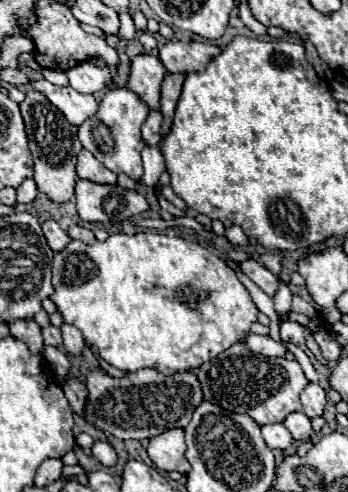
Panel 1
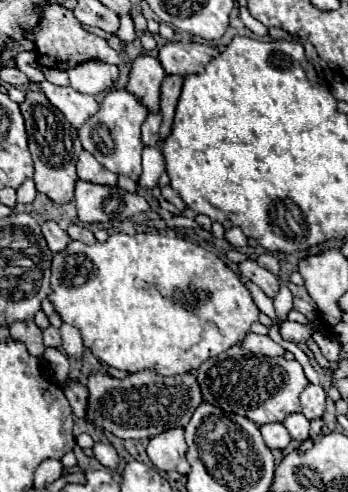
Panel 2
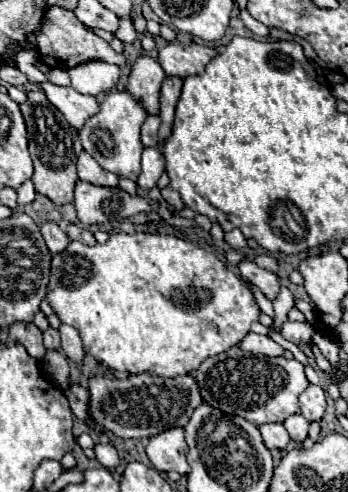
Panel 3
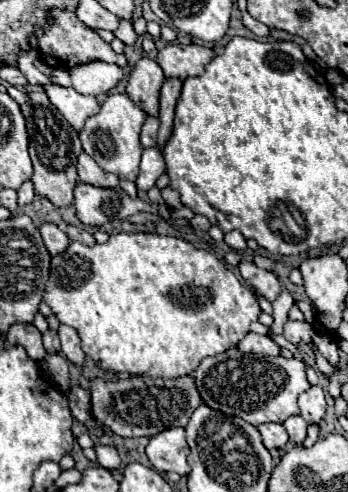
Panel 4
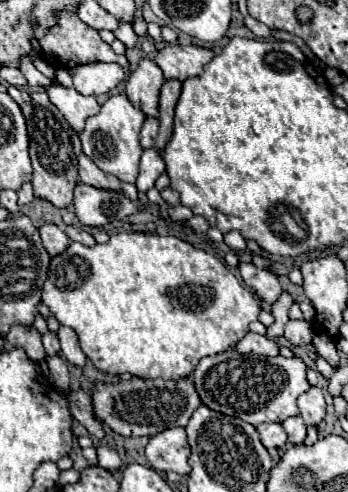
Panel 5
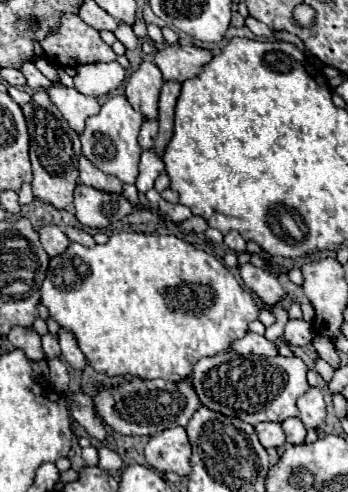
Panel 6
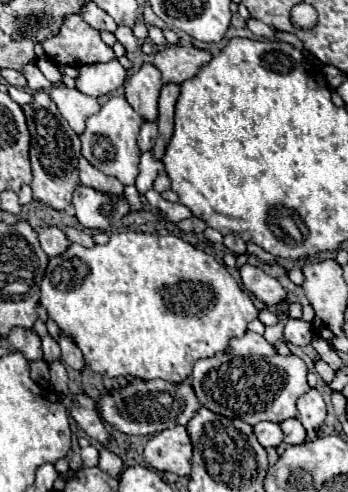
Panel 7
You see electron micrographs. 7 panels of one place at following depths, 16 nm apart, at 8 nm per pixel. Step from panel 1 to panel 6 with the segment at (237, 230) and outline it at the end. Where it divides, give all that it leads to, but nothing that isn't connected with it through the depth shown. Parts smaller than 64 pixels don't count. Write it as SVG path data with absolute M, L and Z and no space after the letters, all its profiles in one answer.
M228 232L228 234L224 236L224 244L226 244L230 250L238 252L238 254L246 250L246 242L244 242L244 238L242 238L238 232Z

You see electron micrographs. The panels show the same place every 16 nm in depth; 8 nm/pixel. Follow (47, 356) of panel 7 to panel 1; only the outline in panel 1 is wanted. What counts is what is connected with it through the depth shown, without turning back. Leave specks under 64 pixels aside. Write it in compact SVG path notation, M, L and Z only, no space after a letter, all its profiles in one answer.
M46 326L44 328L44 344L52 344L52 346L60 346L62 344L62 332L56 326Z

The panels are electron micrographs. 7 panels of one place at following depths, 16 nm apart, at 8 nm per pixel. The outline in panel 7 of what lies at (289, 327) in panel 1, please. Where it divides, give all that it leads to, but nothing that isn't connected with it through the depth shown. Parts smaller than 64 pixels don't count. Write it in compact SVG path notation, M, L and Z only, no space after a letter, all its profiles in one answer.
M288 320L286 328L284 328L284 340L294 344L294 346L306 346L310 344L314 338L314 328L312 324L304 322L304 320Z

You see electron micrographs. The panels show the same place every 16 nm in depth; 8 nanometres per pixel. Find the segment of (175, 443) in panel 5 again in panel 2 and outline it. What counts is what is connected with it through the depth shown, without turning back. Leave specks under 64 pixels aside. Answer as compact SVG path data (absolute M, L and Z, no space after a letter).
M172 428L172 430L166 430L166 432L150 438L146 452L158 470L164 470L164 472L176 470L180 474L190 472L190 464L186 460L186 442L184 442L182 428Z

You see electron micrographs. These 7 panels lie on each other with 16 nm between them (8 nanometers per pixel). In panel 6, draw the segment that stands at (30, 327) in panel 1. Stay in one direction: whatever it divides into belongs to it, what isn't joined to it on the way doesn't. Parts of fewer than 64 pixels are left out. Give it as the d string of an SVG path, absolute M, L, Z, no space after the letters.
M14 326L10 330L10 334L6 336L8 344L14 348L24 350L24 354L36 362L36 360L44 360L44 350L42 350L42 342L40 342L40 334L34 328L24 328L24 326Z

